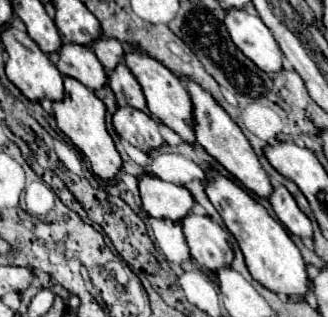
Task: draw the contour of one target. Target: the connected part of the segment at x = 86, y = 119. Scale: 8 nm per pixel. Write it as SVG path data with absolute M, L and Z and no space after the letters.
M64 77L64 99L54 101L54 115L58 121L58 129L70 139L70 143L86 157L90 163L90 171L102 181L114 179L122 169L122 157L106 131L106 105L94 95L92 89L84 87L80 81L72 77Z

